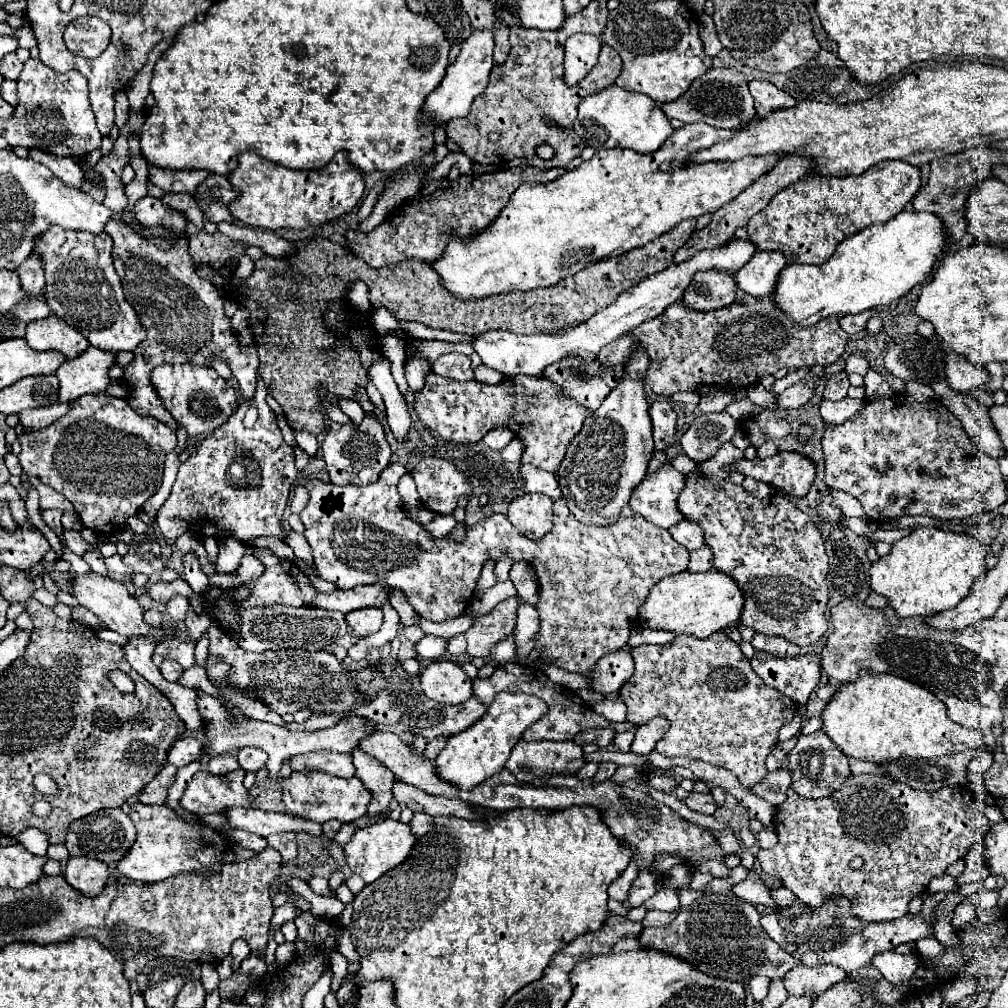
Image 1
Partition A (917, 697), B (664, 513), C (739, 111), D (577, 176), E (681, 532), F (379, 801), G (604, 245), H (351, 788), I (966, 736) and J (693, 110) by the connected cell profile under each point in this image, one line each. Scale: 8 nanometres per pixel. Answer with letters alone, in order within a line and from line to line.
A I
B
C J
D G
E
F
H

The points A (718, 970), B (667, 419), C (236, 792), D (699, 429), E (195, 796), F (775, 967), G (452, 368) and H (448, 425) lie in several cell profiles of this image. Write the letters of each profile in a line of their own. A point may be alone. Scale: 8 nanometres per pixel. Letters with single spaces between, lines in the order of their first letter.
A F
B
C E
D
G
H

